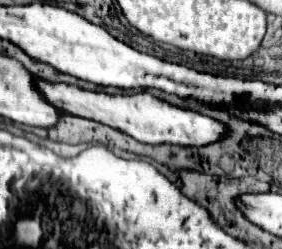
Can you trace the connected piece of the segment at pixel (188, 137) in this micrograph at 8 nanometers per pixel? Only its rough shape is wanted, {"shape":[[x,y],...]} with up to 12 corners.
{"shape":[[37,78],[61,112],[145,144],[205,146],[225,126],[137,94]]}

